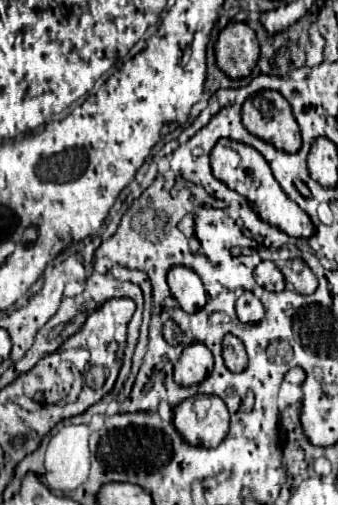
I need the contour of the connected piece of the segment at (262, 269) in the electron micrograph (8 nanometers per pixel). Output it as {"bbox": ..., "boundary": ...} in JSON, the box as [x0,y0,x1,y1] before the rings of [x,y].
{"bbox":[255,260,285,292],"boundary":[[[269,260],[261,262],[255,268],[255,280],[259,286],[263,286],[269,292],[283,292],[285,290],[285,278],[283,278],[281,270]]]}

